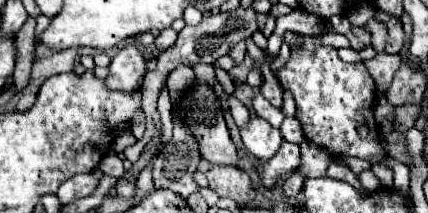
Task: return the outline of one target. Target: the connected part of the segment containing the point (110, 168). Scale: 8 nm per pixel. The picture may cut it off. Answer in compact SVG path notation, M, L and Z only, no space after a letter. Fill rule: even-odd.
M105 156L105 160L101 160L101 164L99 164L99 170L103 174L117 176L117 178L121 178L125 174L125 166L119 156Z

